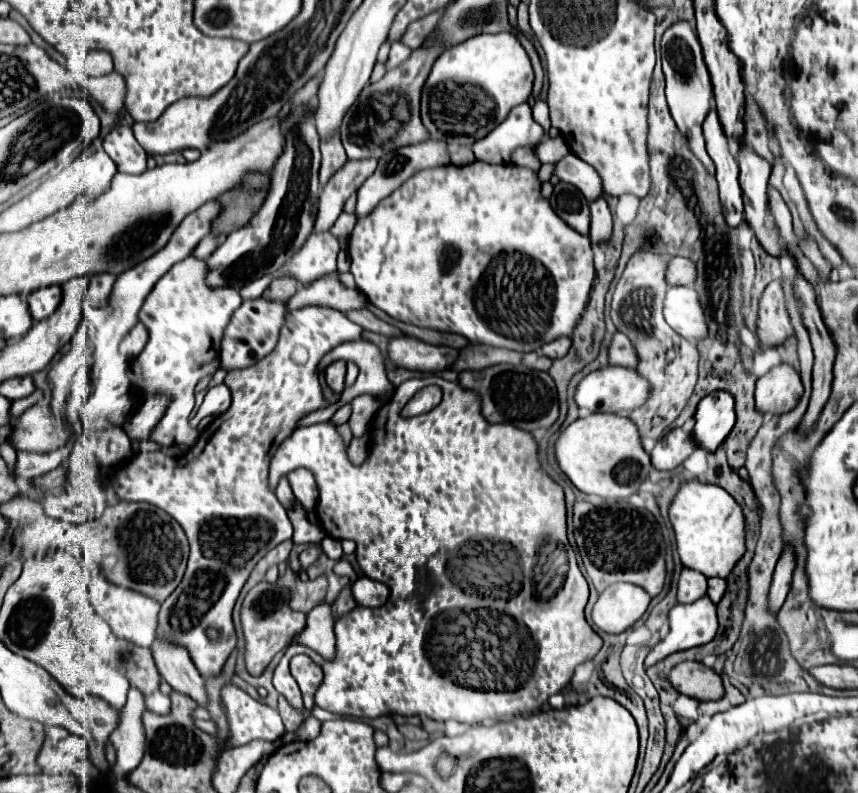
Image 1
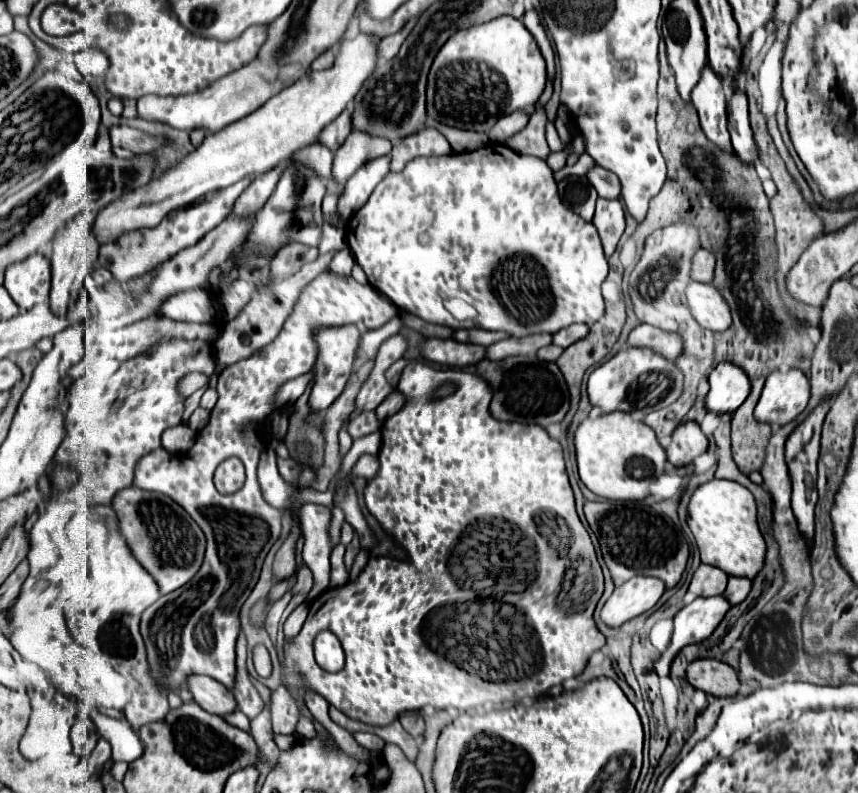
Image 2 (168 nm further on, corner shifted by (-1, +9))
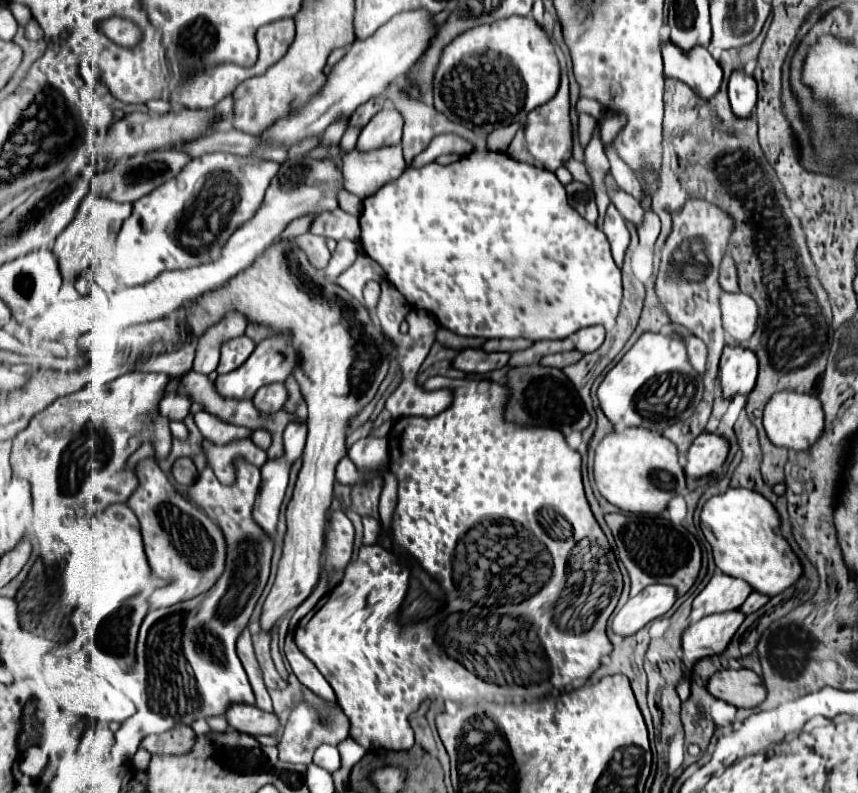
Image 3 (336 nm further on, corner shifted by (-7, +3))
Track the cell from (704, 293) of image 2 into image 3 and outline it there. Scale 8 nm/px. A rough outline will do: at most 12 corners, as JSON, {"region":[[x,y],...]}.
{"region":[[721,293],[723,329],[745,341],[757,329],[757,303]]}

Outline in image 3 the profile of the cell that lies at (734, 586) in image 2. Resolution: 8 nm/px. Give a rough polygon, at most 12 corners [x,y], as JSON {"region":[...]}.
{"region":[[753,591],[739,607],[741,613],[749,615],[761,609],[769,597]]}

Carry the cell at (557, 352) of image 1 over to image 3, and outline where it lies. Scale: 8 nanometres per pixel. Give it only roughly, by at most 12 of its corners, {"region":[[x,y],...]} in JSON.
{"region":[[601,325],[579,329],[573,335],[575,349],[591,353],[601,347],[605,329]]}

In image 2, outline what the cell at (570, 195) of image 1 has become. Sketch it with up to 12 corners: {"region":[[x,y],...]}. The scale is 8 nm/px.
{"region":[[565,177],[565,207],[593,219],[597,191],[587,177]]}

